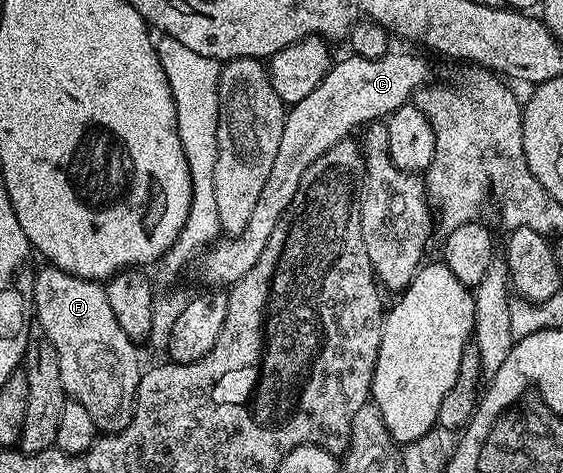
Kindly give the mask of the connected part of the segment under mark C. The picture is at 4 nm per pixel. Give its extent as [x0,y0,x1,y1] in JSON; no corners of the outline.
[200,51,430,287]

